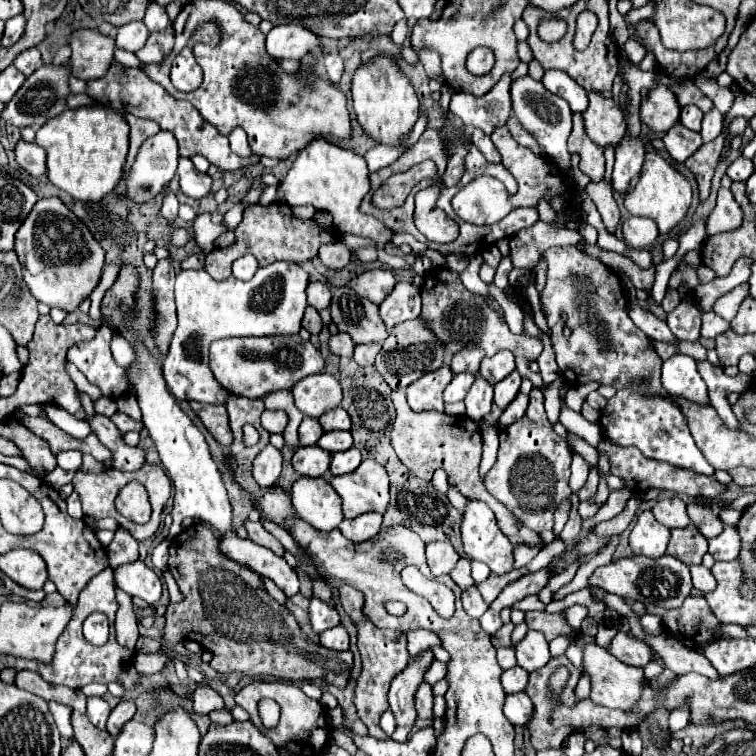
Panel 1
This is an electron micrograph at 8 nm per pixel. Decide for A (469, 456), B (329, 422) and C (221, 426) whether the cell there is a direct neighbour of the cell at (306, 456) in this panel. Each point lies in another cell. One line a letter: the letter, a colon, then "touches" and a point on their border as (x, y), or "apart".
A: apart
B: apart
C: apart

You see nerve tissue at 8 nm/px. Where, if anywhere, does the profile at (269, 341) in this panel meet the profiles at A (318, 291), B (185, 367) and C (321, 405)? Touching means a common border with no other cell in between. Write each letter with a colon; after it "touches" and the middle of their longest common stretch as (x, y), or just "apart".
A: apart
B: touches (237, 336)
C: touches (305, 376)

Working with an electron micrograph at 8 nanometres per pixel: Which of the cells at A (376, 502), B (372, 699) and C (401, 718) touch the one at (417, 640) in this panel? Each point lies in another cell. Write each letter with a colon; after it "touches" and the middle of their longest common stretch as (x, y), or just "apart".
A: apart
B: touches (406, 645)
C: touches (421, 654)

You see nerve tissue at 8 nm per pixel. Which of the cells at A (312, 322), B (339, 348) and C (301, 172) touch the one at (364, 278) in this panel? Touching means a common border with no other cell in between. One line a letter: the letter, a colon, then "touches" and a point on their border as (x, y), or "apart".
A: apart
B: apart
C: touches (391, 269)

